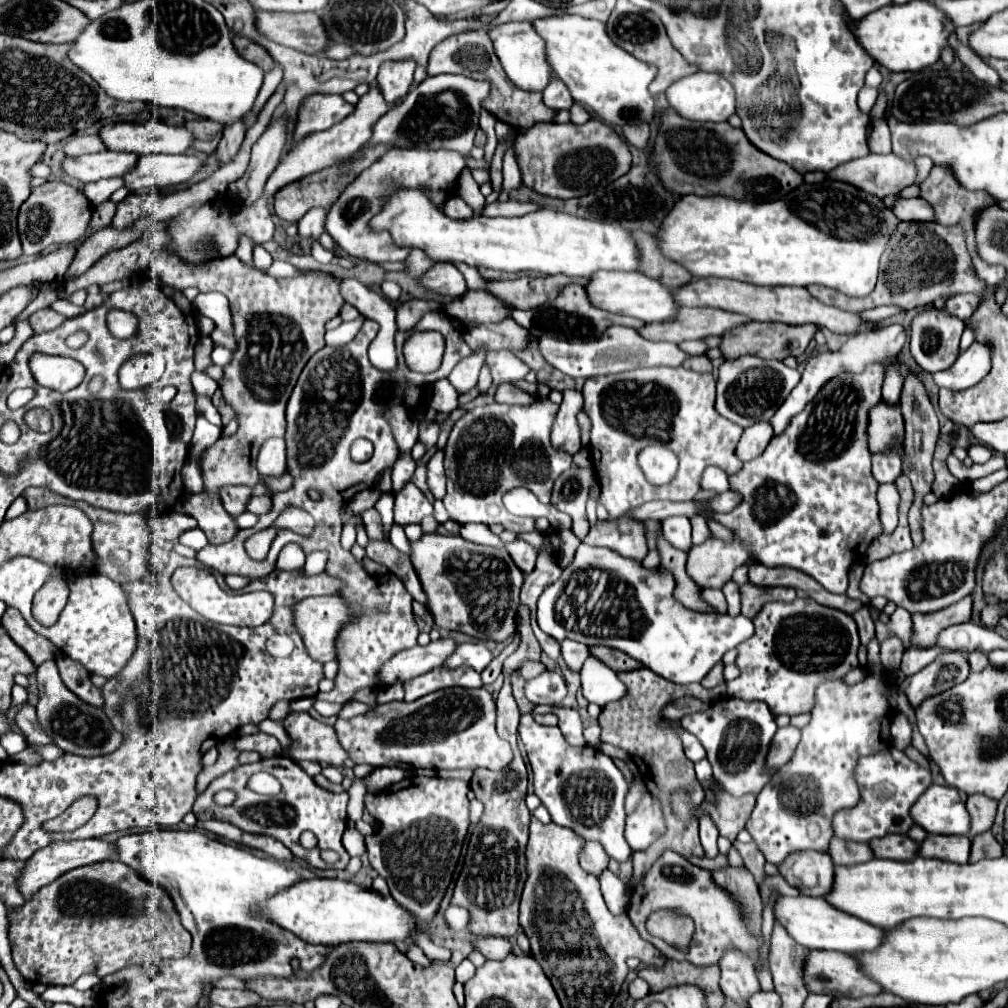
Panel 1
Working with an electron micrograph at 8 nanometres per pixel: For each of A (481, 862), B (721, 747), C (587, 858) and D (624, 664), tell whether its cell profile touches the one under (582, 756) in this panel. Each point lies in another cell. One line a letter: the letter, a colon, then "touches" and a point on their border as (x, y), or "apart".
A: touches (517, 730)
B: apart
C: touches (599, 844)
D: apart

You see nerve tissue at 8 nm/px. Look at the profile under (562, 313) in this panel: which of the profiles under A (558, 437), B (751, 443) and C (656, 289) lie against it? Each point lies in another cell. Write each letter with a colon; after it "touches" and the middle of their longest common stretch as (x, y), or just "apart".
A: apart
B: apart
C: touches (606, 310)

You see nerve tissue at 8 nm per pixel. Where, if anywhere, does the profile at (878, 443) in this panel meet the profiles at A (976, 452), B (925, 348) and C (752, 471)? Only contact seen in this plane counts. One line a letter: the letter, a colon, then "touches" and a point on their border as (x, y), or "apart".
A: apart
B: apart
C: touches (866, 426)

